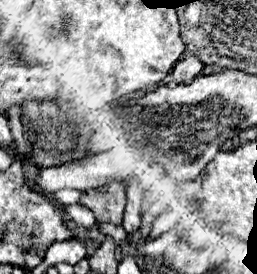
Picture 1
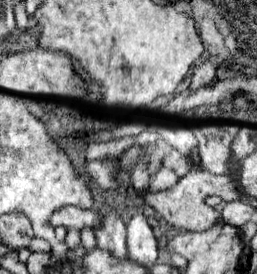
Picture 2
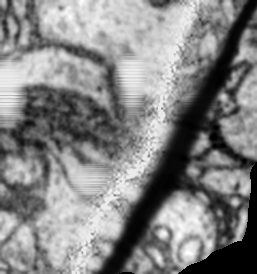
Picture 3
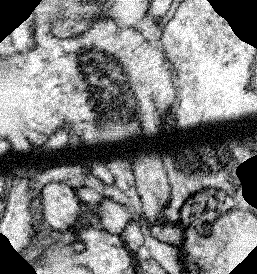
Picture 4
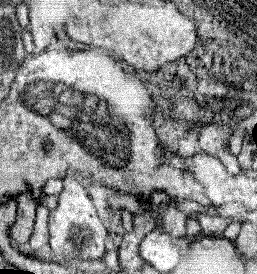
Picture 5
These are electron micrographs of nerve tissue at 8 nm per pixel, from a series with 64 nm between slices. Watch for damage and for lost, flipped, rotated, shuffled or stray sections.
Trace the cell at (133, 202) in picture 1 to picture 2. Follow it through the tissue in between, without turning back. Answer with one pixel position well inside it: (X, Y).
(140, 176)

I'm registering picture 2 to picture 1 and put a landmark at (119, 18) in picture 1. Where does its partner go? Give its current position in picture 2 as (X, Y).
(137, 5)

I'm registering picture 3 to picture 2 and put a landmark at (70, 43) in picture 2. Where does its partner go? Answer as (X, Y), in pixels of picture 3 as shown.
(61, 32)

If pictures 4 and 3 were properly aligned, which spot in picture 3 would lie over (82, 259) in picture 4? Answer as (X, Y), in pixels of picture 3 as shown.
(178, 239)

